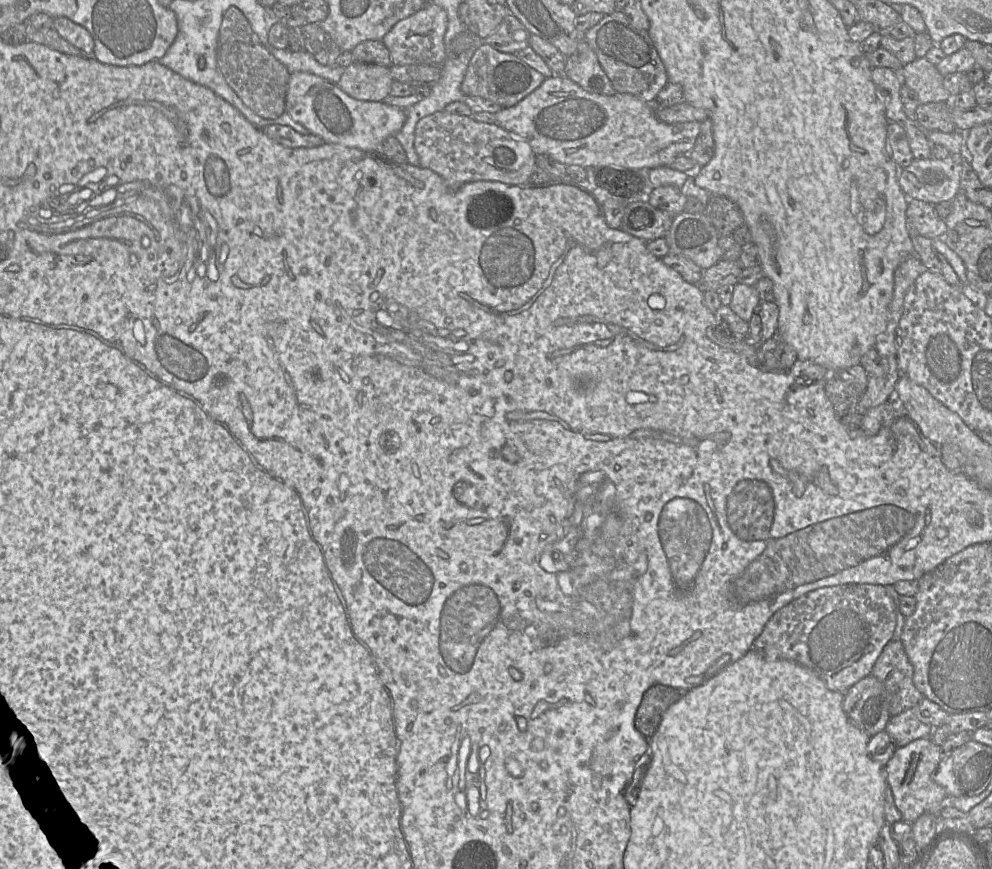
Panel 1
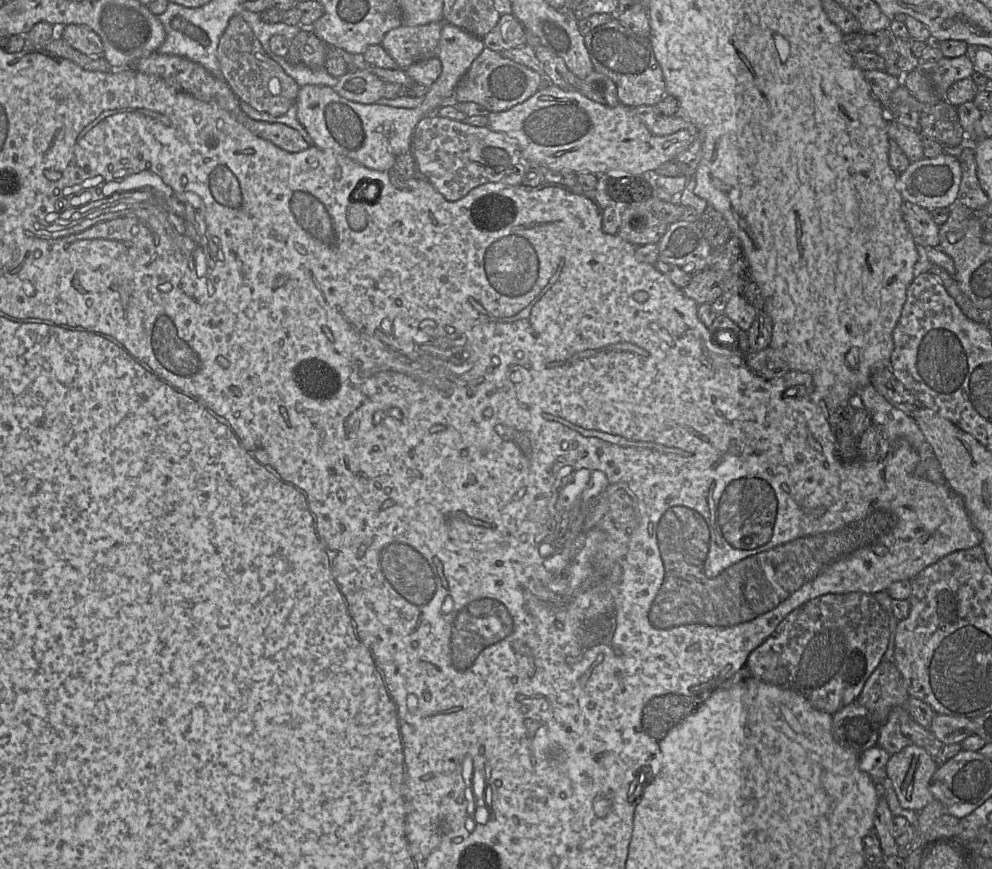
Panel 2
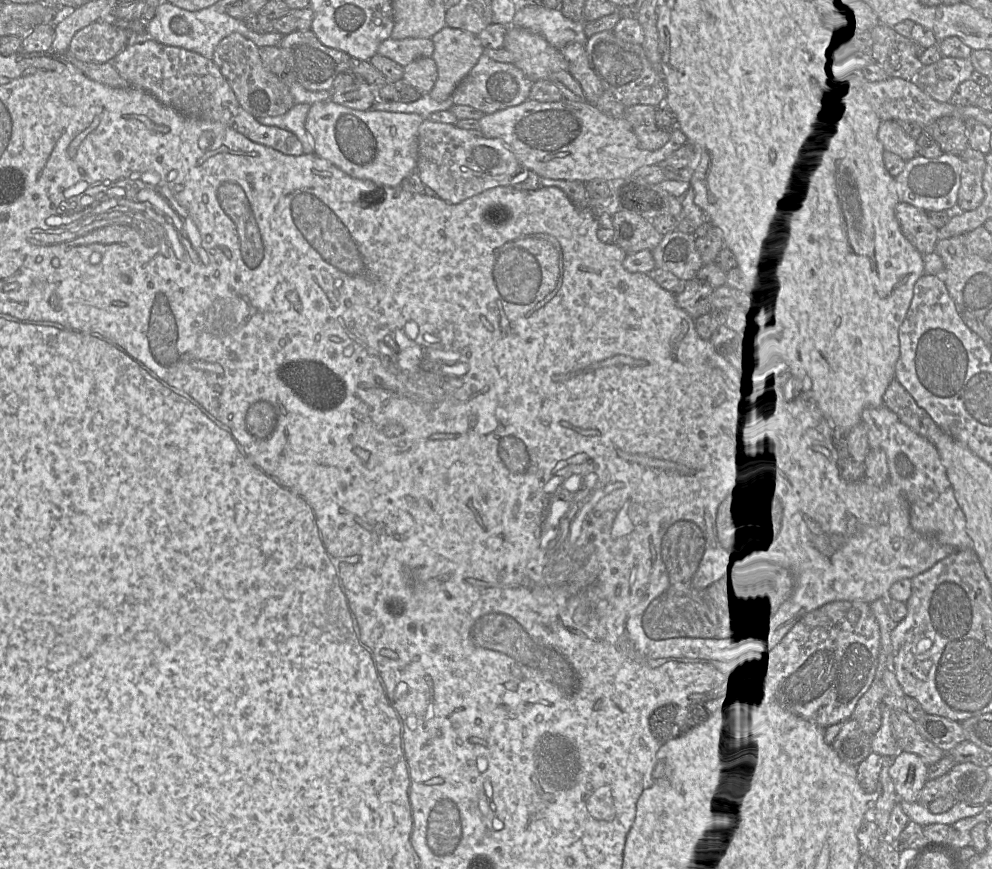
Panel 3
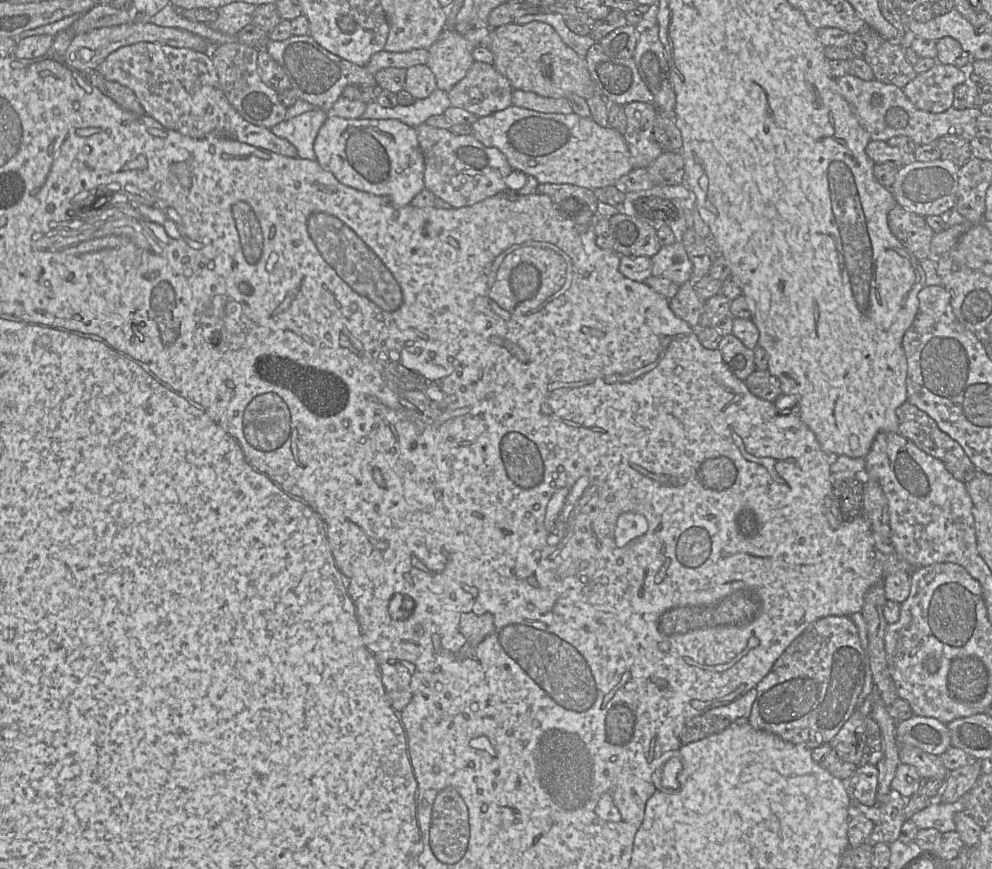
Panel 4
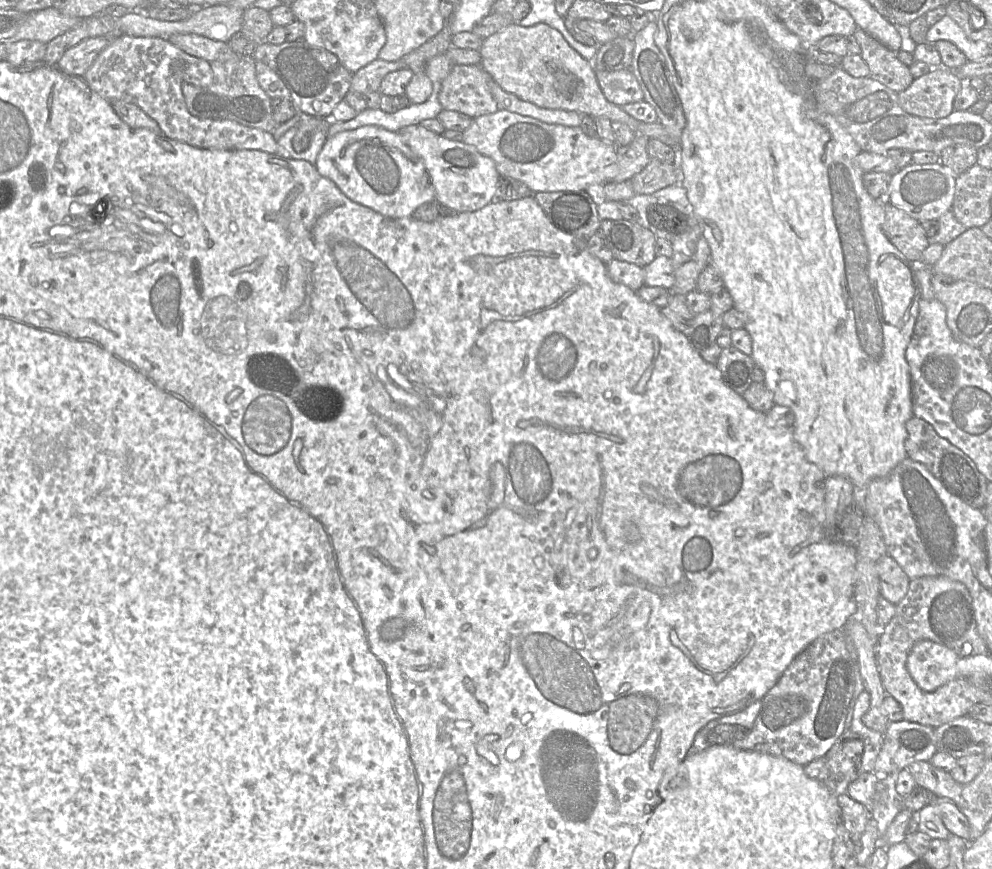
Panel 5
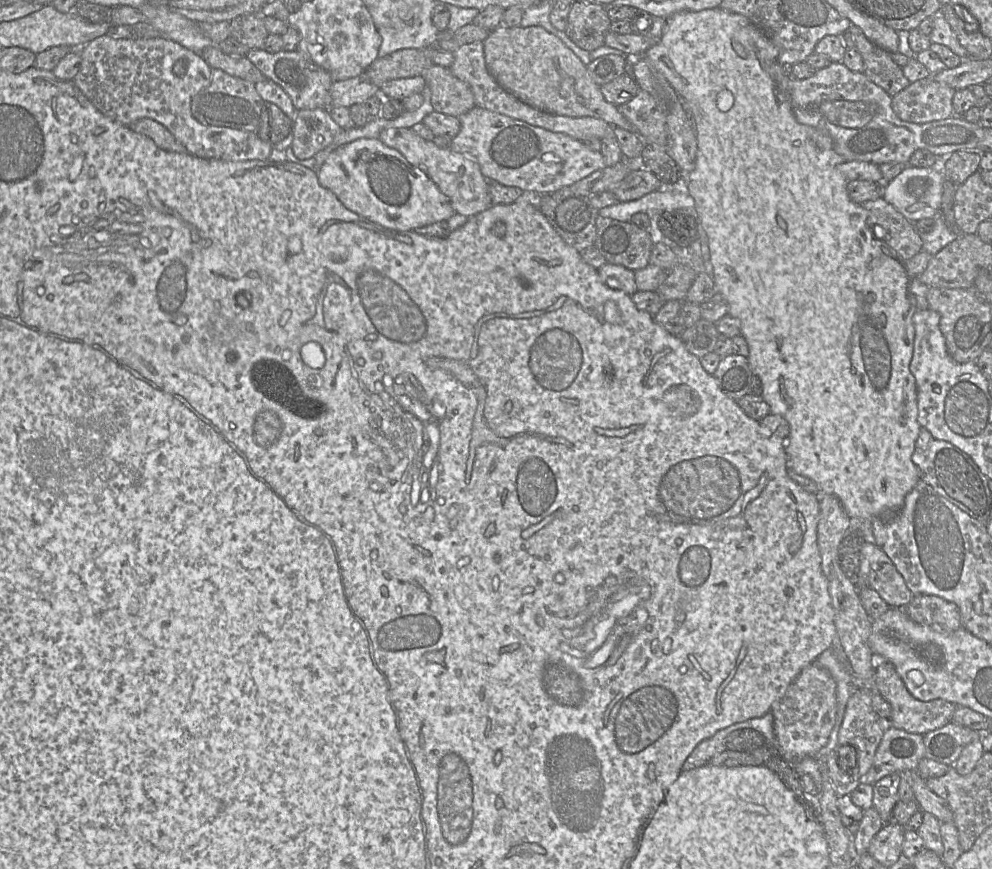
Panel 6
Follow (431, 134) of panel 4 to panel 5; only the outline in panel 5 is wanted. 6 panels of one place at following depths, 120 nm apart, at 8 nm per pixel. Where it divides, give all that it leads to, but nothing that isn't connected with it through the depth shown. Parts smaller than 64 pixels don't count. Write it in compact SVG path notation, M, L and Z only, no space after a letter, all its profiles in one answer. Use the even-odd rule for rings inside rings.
M409 125L397 132L402 140L424 162L435 189L435 201L452 213L472 212L495 200L495 191L501 175L494 161L481 154L475 146L452 141L427 130L422 125Z

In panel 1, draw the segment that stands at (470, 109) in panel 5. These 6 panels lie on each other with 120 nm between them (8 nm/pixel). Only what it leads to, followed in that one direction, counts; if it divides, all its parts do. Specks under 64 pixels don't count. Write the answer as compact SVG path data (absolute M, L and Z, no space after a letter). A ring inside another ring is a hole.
M481 44L471 57L461 91L466 96L479 96L508 108L538 88L545 77L518 58L514 53L500 52L488 44Z

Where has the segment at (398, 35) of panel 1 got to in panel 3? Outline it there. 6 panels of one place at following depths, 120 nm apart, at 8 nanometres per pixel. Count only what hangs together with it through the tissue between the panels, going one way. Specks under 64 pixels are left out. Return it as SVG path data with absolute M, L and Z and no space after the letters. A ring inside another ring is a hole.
M404 38L384 40L377 53L405 67L418 58L432 57L434 44L431 38Z

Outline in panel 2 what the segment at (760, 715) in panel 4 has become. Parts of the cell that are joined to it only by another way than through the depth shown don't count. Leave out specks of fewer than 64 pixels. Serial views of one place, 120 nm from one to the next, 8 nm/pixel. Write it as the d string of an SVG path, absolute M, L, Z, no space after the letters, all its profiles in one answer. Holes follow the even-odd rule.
M862 592L825 594L789 613L775 631L749 654L745 665L752 678L797 691L814 708L833 715L860 695L865 682L883 660L889 637L888 616L874 595Z

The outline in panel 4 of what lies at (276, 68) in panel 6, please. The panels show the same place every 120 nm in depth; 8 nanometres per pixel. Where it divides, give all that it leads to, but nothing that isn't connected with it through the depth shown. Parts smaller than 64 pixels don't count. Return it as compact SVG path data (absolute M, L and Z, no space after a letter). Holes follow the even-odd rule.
M309 34L292 35L283 41L269 40L265 50L282 67L297 97L326 112L342 96L348 85L377 87L375 76L366 66L359 66L332 54L316 43Z

